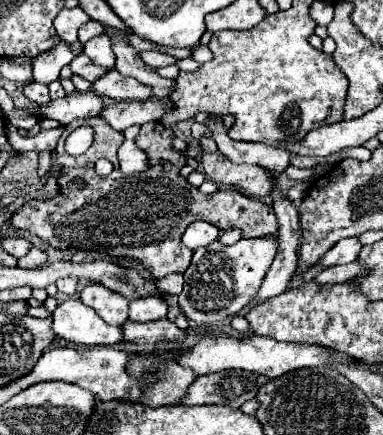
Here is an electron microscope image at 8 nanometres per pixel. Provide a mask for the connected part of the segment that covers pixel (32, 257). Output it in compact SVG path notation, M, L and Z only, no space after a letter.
M36 247L30 249L30 253L26 253L22 259L18 259L18 267L22 269L38 269L42 265L46 265L48 261L48 255Z

